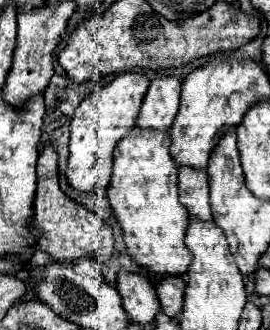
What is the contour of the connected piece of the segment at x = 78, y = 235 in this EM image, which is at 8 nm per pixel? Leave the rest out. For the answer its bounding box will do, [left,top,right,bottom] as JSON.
[30,145,114,263]

